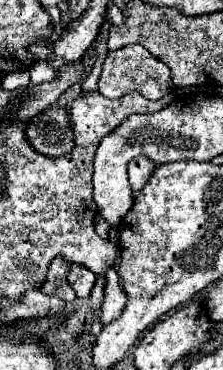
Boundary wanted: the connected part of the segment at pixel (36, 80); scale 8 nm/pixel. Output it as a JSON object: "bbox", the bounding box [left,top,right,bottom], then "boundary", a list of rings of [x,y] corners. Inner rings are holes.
{"bbox":[29,61,57,84],"boundary":[[[47,61],[35,62],[29,69],[30,82],[33,84],[41,84],[41,82],[51,82],[57,78],[57,71],[55,71]]]}

